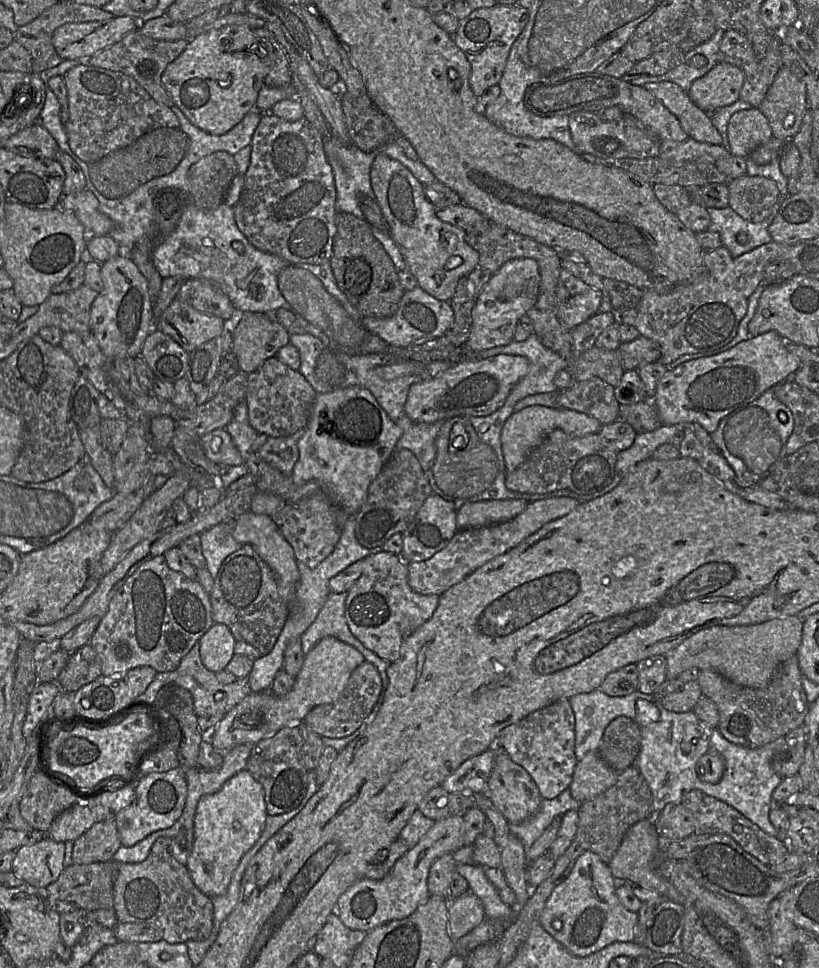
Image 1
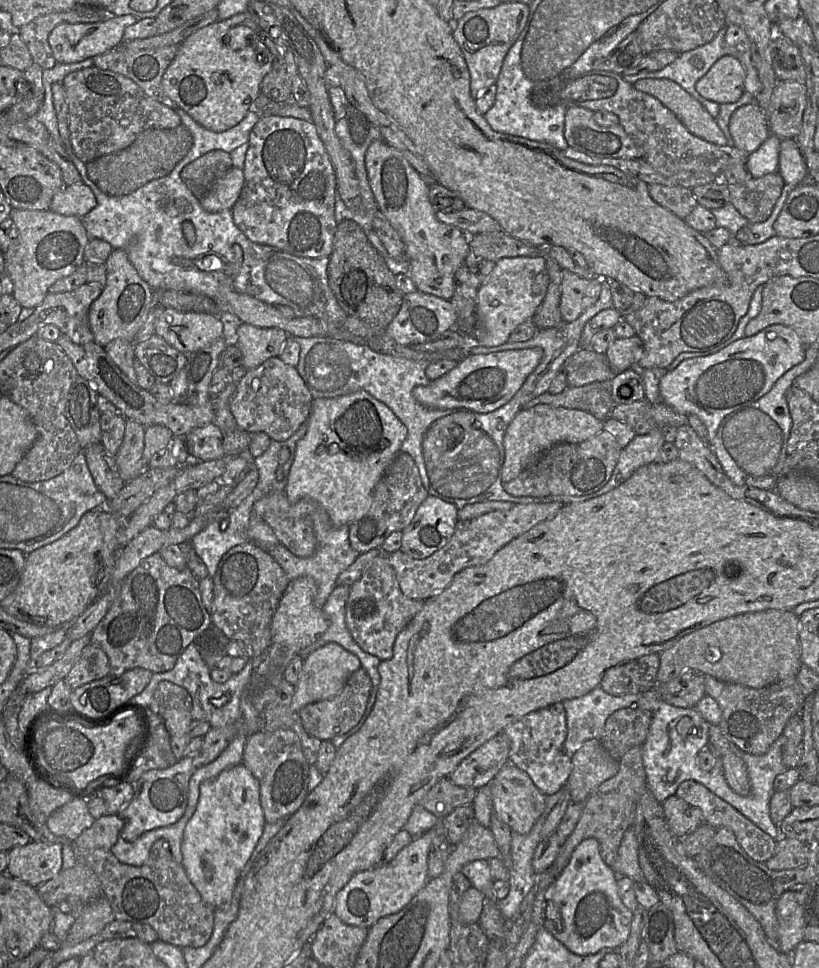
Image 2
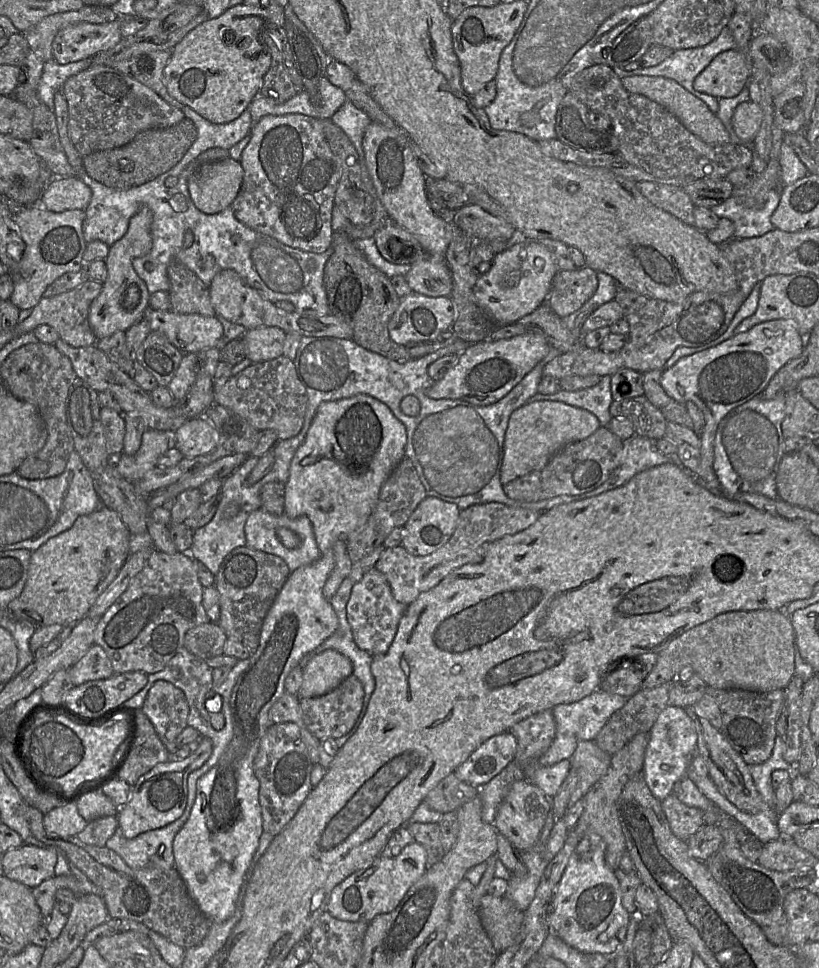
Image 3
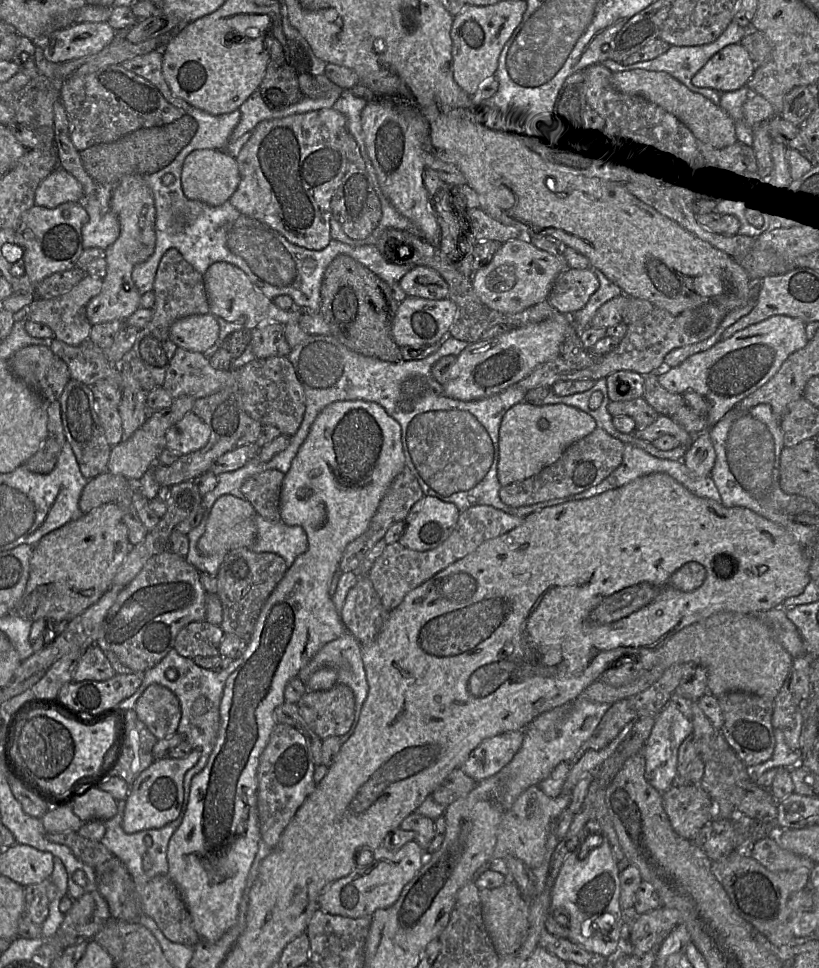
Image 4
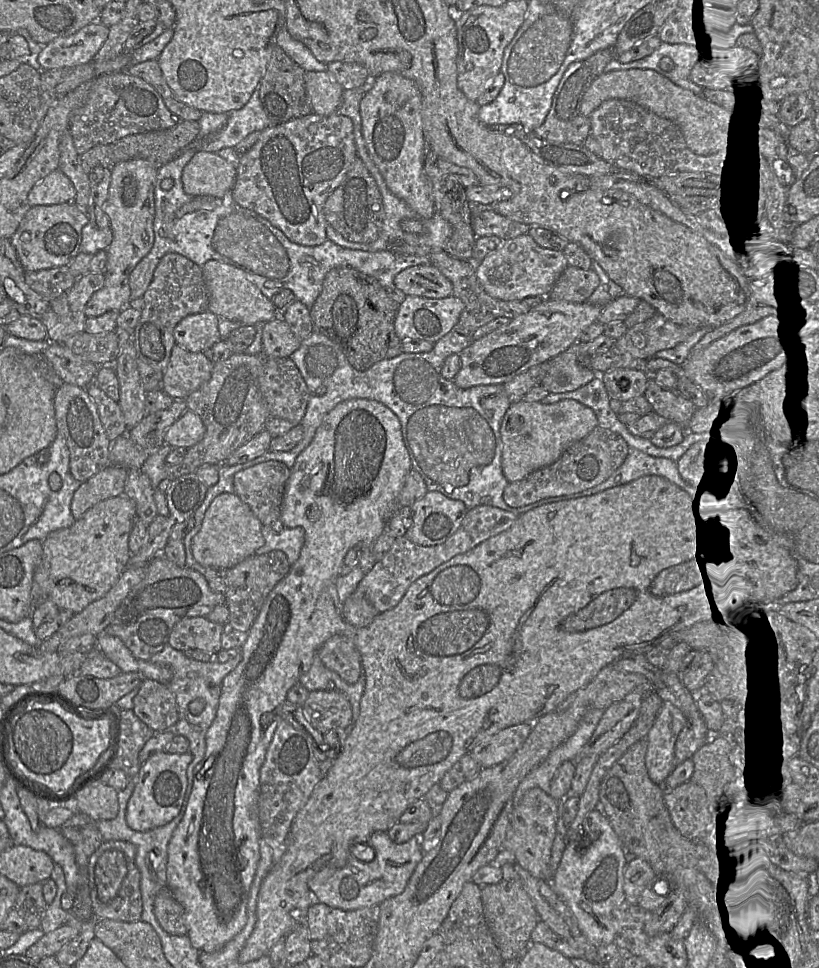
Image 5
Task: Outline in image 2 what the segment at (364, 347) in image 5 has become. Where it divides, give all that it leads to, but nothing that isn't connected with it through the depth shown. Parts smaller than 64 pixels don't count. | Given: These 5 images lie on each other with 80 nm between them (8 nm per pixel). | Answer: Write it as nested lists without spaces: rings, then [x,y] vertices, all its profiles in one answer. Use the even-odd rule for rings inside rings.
[[[353,220],[337,223],[333,239],[333,249],[327,267],[328,283],[340,307],[352,317],[367,323],[373,329],[373,337],[366,345],[372,350],[386,355],[411,361],[454,360],[461,362],[470,355],[468,343],[444,351],[417,351],[411,346],[402,346],[388,337],[386,329],[398,314],[404,294],[399,290],[395,275],[387,267],[385,260],[370,244],[364,230]]]

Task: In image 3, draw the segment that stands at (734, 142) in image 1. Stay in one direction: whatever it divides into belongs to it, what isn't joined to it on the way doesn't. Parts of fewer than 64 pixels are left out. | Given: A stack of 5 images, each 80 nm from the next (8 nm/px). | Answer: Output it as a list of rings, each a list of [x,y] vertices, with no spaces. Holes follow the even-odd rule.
[[[752,100],[740,103],[733,114],[732,126],[742,144],[750,145],[763,121],[762,108]]]

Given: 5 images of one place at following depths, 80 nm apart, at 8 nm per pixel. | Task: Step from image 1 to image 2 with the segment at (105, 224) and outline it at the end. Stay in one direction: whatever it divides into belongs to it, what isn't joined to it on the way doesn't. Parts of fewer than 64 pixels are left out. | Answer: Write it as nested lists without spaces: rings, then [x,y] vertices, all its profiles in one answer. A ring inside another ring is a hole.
[[[83,182],[62,186],[52,198],[49,209],[62,215],[83,218],[97,204],[91,189]]]

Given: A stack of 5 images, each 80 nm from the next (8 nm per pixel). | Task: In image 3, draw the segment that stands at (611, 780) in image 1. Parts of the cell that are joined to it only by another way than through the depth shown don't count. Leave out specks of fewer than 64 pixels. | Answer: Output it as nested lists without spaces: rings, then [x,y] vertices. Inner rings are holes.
[[[594,740],[581,741],[570,758],[571,768],[578,776],[568,808],[583,799],[587,792],[607,773],[611,755],[601,750]]]

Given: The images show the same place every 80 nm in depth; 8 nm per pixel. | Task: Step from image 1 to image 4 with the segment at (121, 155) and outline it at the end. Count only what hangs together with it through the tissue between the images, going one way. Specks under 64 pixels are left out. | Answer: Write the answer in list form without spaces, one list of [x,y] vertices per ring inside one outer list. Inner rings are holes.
[[[184,114],[171,124],[139,129],[116,142],[91,146],[80,152],[80,158],[86,172],[96,183],[115,186],[128,175],[149,176],[168,166],[190,143],[197,130],[197,121]]]

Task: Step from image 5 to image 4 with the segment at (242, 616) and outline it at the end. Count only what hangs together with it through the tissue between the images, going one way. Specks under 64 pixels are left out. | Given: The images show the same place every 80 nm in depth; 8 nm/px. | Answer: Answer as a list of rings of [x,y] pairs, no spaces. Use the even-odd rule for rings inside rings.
[[[245,547],[228,552],[217,574],[223,631],[235,634],[248,643],[263,606],[288,569],[285,559],[276,553],[256,553]]]

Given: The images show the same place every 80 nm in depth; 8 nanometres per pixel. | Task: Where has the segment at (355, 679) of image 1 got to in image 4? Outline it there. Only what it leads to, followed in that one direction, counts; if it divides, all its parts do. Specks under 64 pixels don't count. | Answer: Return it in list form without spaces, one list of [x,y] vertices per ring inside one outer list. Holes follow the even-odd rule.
[[[336,683],[328,690],[307,690],[297,705],[303,719],[322,740],[329,736],[343,736],[350,730],[354,720],[354,693],[348,685],[342,683]]]

